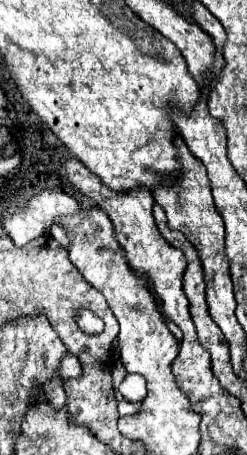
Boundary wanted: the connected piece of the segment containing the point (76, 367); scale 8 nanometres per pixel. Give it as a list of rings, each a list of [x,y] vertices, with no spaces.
[[[66,354],[60,362],[60,368],[58,368],[58,376],[62,380],[68,380],[68,378],[78,378],[82,374],[82,366],[80,366],[80,360],[74,356],[74,354]]]

